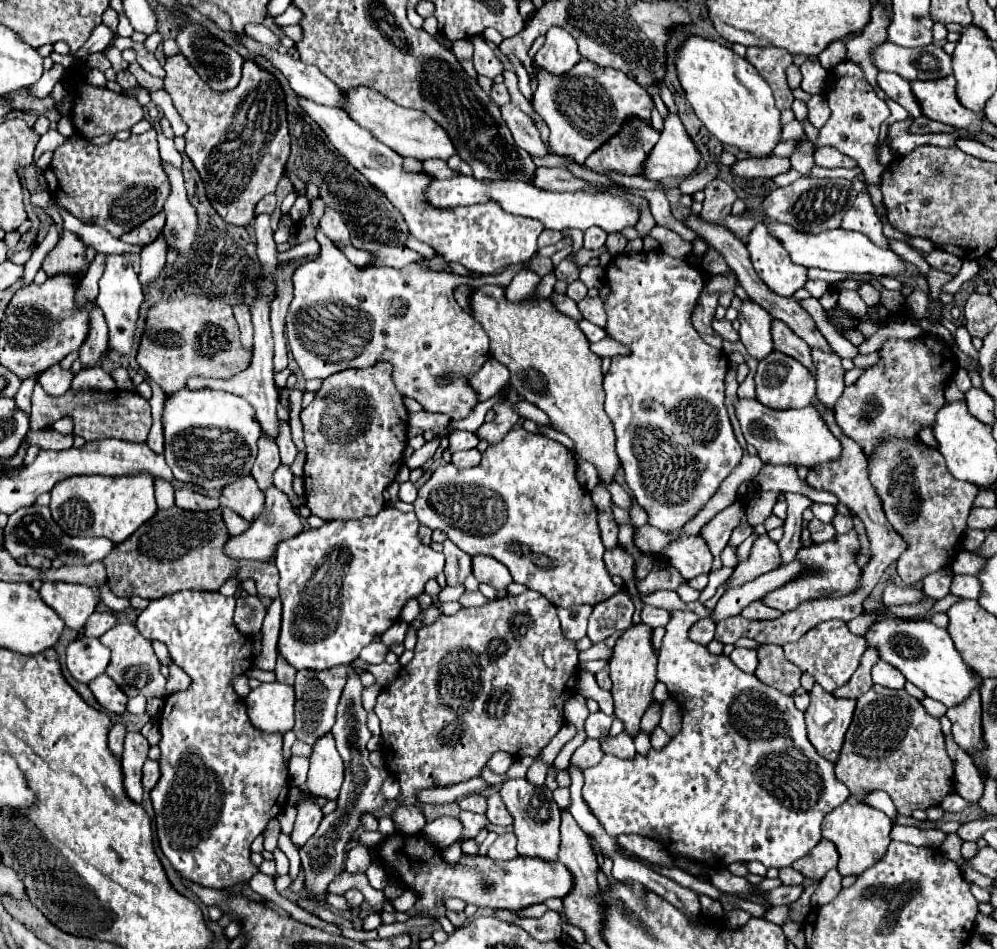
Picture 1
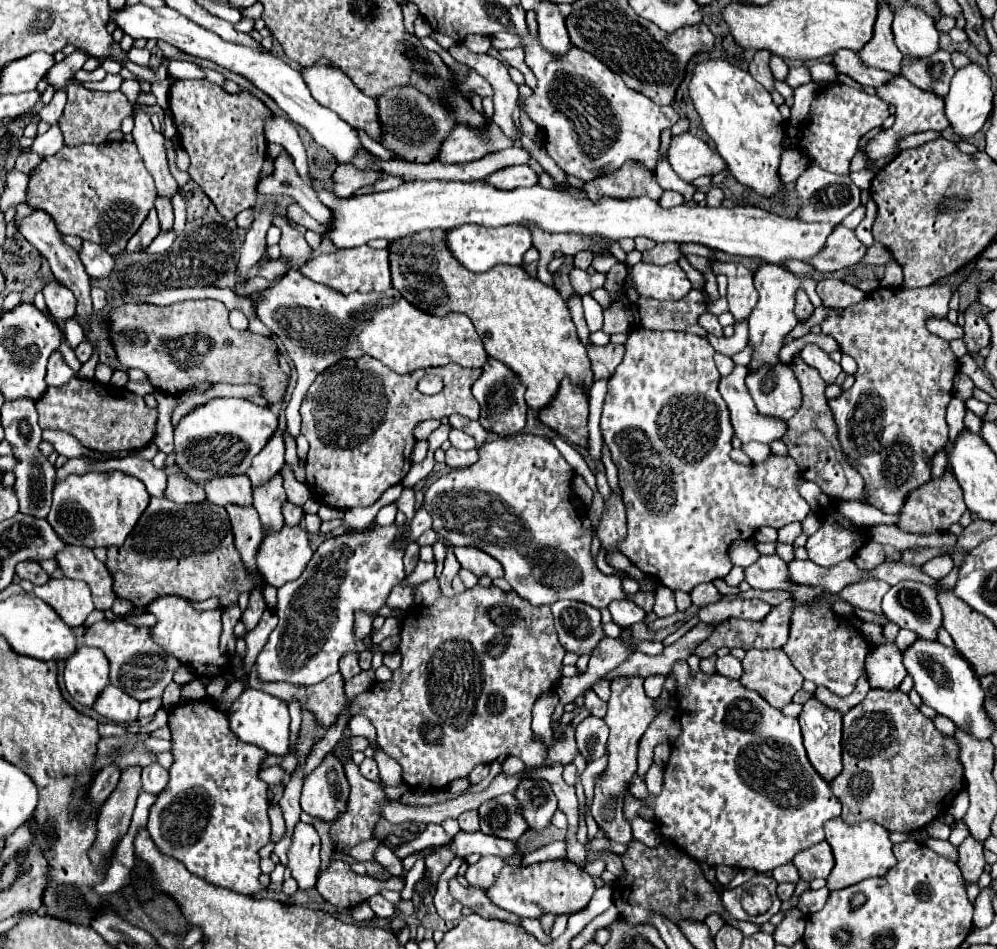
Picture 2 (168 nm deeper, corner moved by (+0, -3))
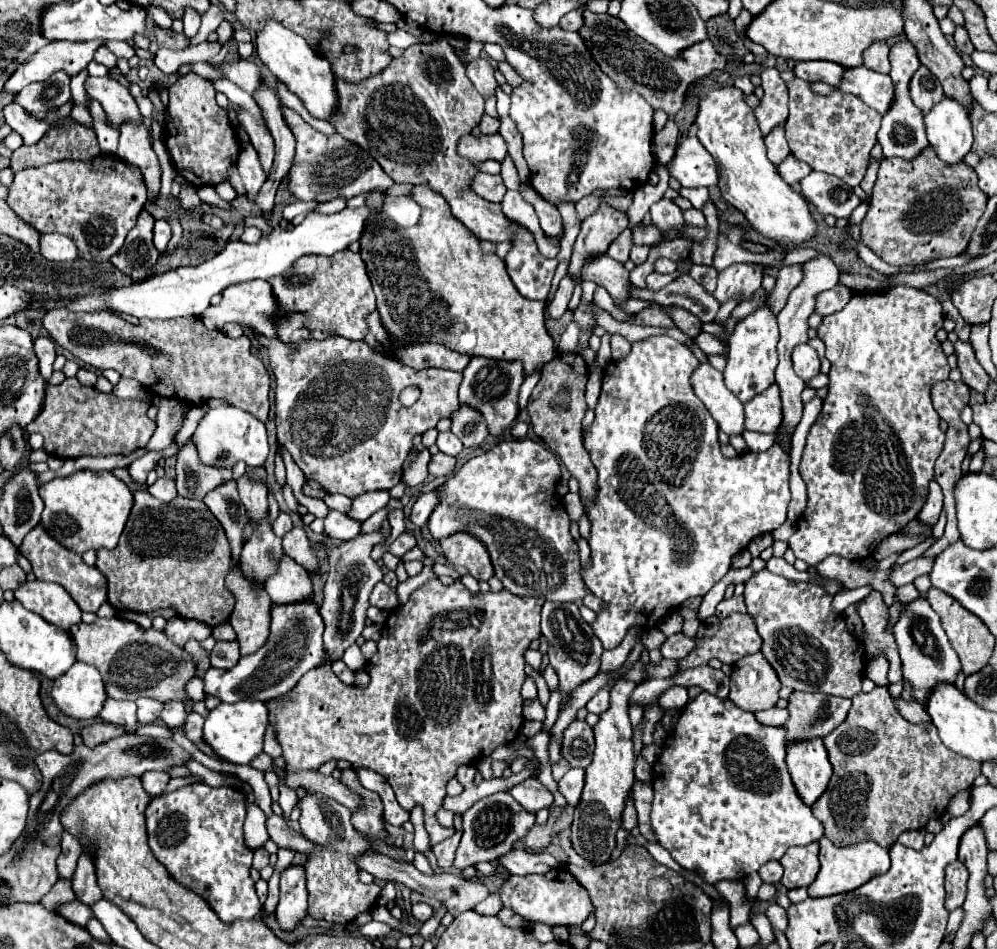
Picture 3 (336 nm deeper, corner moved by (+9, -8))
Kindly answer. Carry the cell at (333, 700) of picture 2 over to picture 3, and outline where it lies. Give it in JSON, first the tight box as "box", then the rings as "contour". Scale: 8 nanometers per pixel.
{"box":[265,579,543,848],"contour":[[[437,579],[427,582],[425,586],[421,586],[419,590],[415,590],[409,600],[395,608],[391,612],[391,616],[387,618],[385,626],[383,626],[383,638],[377,642],[379,650],[377,654],[369,660],[369,668],[367,672],[371,674],[371,682],[367,688],[359,688],[359,686],[345,686],[335,672],[331,672],[331,664],[323,664],[311,672],[307,672],[307,676],[303,676],[303,680],[293,688],[293,692],[289,692],[287,696],[279,696],[279,700],[267,700],[265,706],[269,710],[269,718],[273,724],[273,732],[275,732],[275,740],[277,744],[283,748],[283,758],[285,758],[285,768],[291,772],[297,770],[317,770],[323,762],[327,760],[347,760],[351,762],[351,766],[367,766],[375,772],[379,772],[381,776],[385,776],[385,780],[391,784],[397,802],[405,810],[411,810],[415,804],[421,804],[427,812],[425,812],[425,829],[429,835],[431,848],[443,842],[445,838],[449,838],[455,830],[453,828],[443,828],[437,820],[435,820],[435,812],[439,810],[443,798],[445,798],[445,786],[451,778],[455,778],[457,768],[461,764],[471,764],[479,758],[487,758],[491,756],[491,752],[497,746],[505,746],[511,744],[515,740],[515,736],[519,734],[519,728],[523,724],[523,698],[521,698],[521,686],[527,678],[525,674],[525,650],[531,646],[533,640],[541,638],[541,628],[539,628],[539,620],[541,620],[541,608],[543,608],[543,600],[539,598],[521,598],[515,596],[511,592],[507,592],[505,588],[497,594],[493,592],[479,592],[473,594],[469,592],[461,582],[455,582],[451,586],[443,586]]]}

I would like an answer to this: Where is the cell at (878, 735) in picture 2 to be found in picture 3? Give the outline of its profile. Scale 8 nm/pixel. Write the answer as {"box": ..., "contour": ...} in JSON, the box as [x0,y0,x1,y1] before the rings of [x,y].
{"box":[811,686,981,846],"contour":[[[877,686],[869,694],[855,694],[847,718],[831,734],[827,734],[823,742],[833,766],[833,778],[811,808],[813,814],[825,824],[825,836],[835,846],[849,846],[861,838],[871,838],[881,846],[891,846],[905,830],[925,828],[925,824],[933,818],[933,812],[935,818],[939,818],[941,812],[945,812],[949,800],[957,792],[969,788],[981,774],[981,764],[951,752],[939,740],[937,728],[933,724],[911,724],[905,720],[899,714],[887,686]]]}

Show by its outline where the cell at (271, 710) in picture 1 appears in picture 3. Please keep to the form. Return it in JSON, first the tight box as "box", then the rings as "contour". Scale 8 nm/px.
{"box":[203,700,269,764],"contour":[[[241,700],[235,704],[219,704],[209,712],[203,726],[203,738],[211,744],[211,748],[227,762],[233,764],[251,764],[263,752],[265,730],[269,724],[269,712],[259,700]]]}

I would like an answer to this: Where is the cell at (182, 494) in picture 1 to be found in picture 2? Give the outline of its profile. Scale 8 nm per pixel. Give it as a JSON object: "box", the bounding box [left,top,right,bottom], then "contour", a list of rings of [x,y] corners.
{"box":[164,473,204,503],"contour":[[[170,473],[164,495],[174,503],[202,503],[204,489],[184,473]]]}

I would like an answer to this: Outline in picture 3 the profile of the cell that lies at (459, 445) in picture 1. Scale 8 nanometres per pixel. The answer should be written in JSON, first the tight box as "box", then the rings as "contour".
{"box":[437,432,463,456],"contour":[[[441,432],[437,436],[437,446],[441,452],[449,454],[449,456],[457,456],[461,450],[463,450],[463,444],[461,440],[453,434],[453,432]]]}

